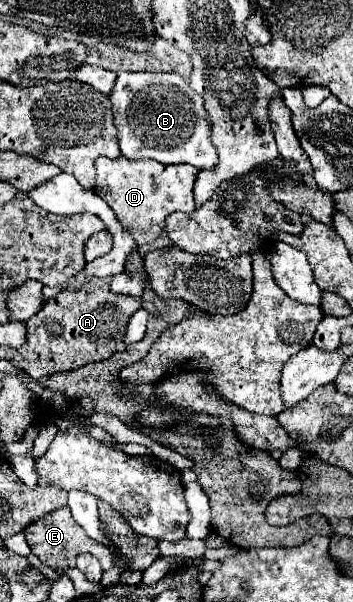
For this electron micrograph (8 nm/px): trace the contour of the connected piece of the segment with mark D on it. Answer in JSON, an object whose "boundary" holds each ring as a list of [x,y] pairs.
{"boundary":[[[124,156],[116,160],[98,158],[96,160],[96,192],[106,204],[114,210],[118,222],[138,244],[152,244],[162,234],[162,222],[172,212],[190,214],[194,204],[192,186],[198,174],[198,168],[190,164],[166,166],[156,160],[128,160]]]}

